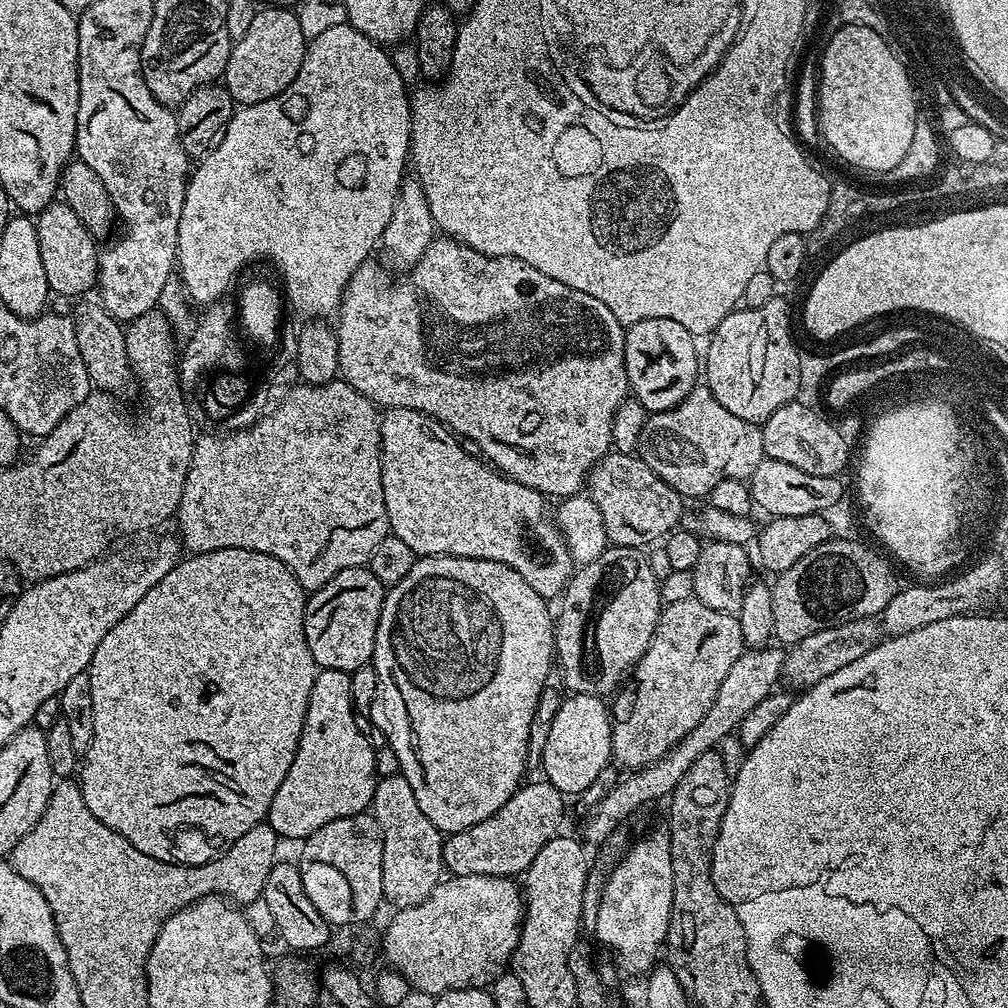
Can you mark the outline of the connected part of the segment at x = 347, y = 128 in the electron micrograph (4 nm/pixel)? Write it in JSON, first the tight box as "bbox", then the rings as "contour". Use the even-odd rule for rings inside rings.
{"bbox":[176,22,412,318],"contour":[[[347,22],[330,26],[330,30],[322,30],[318,38],[307,41],[302,66],[290,86],[282,90],[274,98],[266,98],[266,102],[254,102],[237,107],[232,113],[230,122],[222,134],[222,142],[214,151],[199,161],[200,164],[191,169],[188,177],[188,189],[182,202],[182,218],[178,222],[178,250],[176,266],[180,283],[193,305],[207,306],[221,299],[224,292],[232,284],[232,279],[247,266],[251,260],[273,260],[280,276],[284,279],[283,291],[287,303],[293,304],[304,318],[328,318],[340,307],[340,299],[344,297],[346,286],[352,275],[368,256],[384,239],[386,222],[390,222],[390,214],[394,214],[394,202],[400,193],[400,186],[406,179],[404,164],[410,160],[412,143],[412,106],[410,92],[398,76],[389,49],[383,44],[376,44],[366,34],[362,34],[353,24]]]}

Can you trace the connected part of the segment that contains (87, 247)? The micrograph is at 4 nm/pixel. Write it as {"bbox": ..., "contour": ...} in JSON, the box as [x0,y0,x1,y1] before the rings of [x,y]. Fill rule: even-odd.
{"bbox":[35,202,100,296],"contour":[[[53,202],[35,217],[38,230],[38,250],[42,254],[42,266],[46,270],[46,282],[53,293],[60,296],[76,296],[97,287],[96,275],[100,265],[97,237],[82,226],[82,218],[63,202]]]}

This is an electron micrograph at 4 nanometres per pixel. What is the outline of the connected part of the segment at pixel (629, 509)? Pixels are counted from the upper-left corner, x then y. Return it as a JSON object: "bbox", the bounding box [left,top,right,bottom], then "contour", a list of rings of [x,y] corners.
{"bbox":[586,450,684,549],"contour":[[[612,450],[603,456],[588,474],[586,492],[594,506],[602,510],[609,545],[618,548],[639,549],[640,544],[663,541],[679,525],[676,523],[684,512],[680,493],[662,482],[639,455],[630,452]]]}

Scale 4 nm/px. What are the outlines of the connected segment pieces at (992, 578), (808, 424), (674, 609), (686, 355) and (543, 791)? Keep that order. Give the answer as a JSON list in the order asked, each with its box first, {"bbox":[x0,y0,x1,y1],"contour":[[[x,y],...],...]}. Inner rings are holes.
[{"bbox":[878,558,1005,637],"contour":[[[980,558],[969,572],[953,575],[943,582],[918,582],[913,588],[901,587],[890,598],[890,602],[880,613],[878,619],[885,637],[910,634],[910,630],[922,630],[930,622],[942,622],[942,618],[954,618],[975,613],[991,596],[996,596],[1004,588],[1005,565],[999,559]],[[945,583],[945,584],[942,584]]]},{"bbox":[760,402,850,476],"contour":[[[795,402],[774,410],[774,414],[770,414],[760,430],[765,457],[798,466],[798,470],[806,470],[806,474],[840,476],[848,464],[850,448],[842,442],[837,425],[819,414],[817,409]]]},{"bbox":[611,598,745,770],"contour":[[[695,598],[665,603],[650,646],[635,666],[628,696],[620,690],[615,693],[616,701],[611,701],[612,760],[621,769],[635,770],[667,754],[706,718],[706,710],[718,698],[718,686],[745,651],[733,613],[710,610]]]},{"bbox":[624,318,702,414],"contour":[[[646,318],[637,324],[627,325],[624,334],[624,361],[628,387],[631,395],[638,402],[642,402],[649,414],[678,406],[691,394],[692,389],[697,387],[698,377],[702,372],[702,360],[698,352],[696,356],[696,344],[697,337],[688,332],[686,326],[670,322],[670,318]]]},{"bbox":[444,778,565,877],"contour":[[[537,778],[533,784],[521,783],[516,793],[508,799],[506,806],[478,826],[470,826],[461,832],[451,833],[444,841],[444,866],[453,876],[469,876],[470,874],[482,874],[483,876],[507,876],[519,877],[527,872],[530,862],[538,858],[538,850],[550,842],[560,831],[560,819],[564,816],[565,793],[558,791],[553,784],[543,778]]]}]

